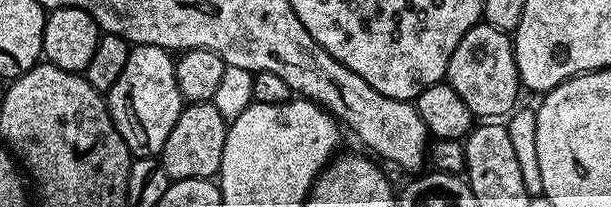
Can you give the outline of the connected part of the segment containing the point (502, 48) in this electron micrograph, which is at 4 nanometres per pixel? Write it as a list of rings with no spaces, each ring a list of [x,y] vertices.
[[[484,23],[472,25],[467,35],[459,39],[459,47],[455,47],[455,55],[451,55],[445,75],[448,85],[463,103],[467,103],[477,119],[501,119],[501,116],[512,114],[518,104],[517,92],[523,89],[510,34]]]

